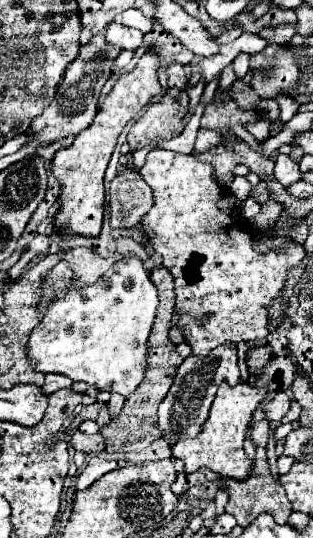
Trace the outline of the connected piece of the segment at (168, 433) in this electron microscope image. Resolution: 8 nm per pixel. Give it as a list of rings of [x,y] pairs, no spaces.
[[[222,344],[218,348],[214,348],[208,356],[188,356],[180,368],[178,374],[174,378],[172,388],[168,390],[166,398],[162,400],[160,408],[158,408],[158,426],[164,432],[164,438],[174,444],[178,438],[186,438],[186,436],[194,436],[198,434],[198,430],[202,428],[202,422],[206,422],[208,418],[208,410],[210,404],[214,400],[214,392],[216,386],[226,380],[230,386],[240,382],[240,370],[238,370],[238,356],[236,356],[236,344]]]

